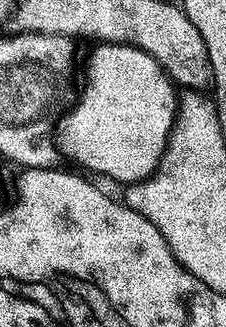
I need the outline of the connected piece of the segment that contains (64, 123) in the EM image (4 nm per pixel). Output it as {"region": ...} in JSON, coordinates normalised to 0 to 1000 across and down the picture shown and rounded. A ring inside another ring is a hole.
{"region":[[[434,128],[398,159],[398,187],[381,196],[381,260],[363,269],[363,297],[248,367],[230,425],[270,474],[296,477],[327,505],[420,541],[473,538],[535,569],[624,563],[681,535],[717,474],[735,468],[735,437],[788,358],[796,294],[779,260],[735,217],[637,153],[562,135],[478,135]]]}

